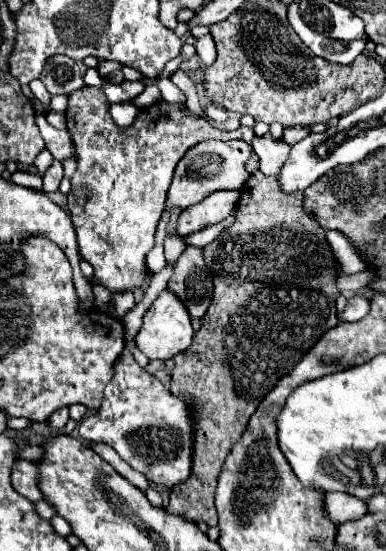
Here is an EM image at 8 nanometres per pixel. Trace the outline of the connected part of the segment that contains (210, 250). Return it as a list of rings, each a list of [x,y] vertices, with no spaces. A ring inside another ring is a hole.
[[[261,172],[253,174],[243,190],[235,210],[235,222],[225,228],[219,238],[203,248],[203,258],[213,272],[213,300],[201,328],[193,336],[191,346],[175,356],[173,380],[169,392],[191,406],[193,418],[193,462],[191,476],[185,484],[177,484],[171,490],[167,506],[169,514],[179,514],[191,522],[205,522],[217,526],[217,512],[213,496],[217,488],[217,476],[225,456],[233,444],[241,438],[247,422],[259,402],[275,388],[275,384],[287,376],[299,360],[317,344],[317,340],[331,330],[337,320],[333,288],[333,256],[325,242],[325,232],[307,212],[303,212],[303,192],[293,196],[281,196],[277,192],[275,178]]]

